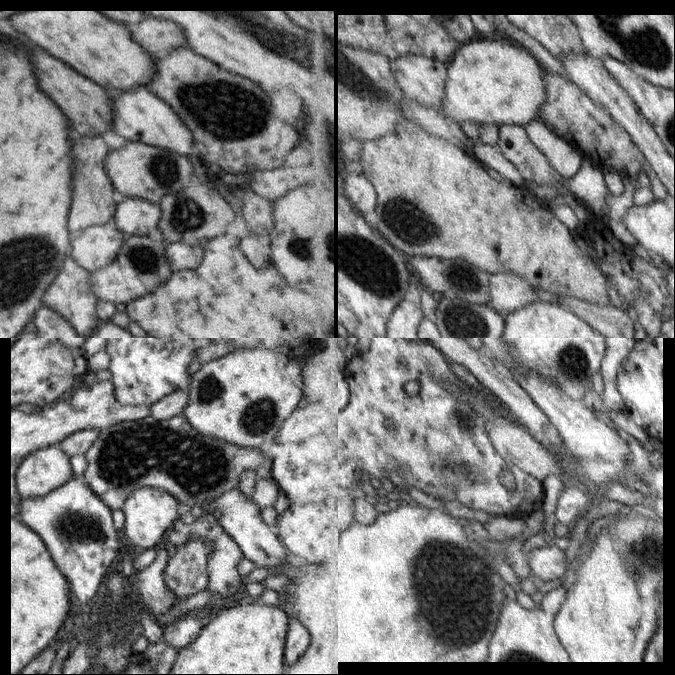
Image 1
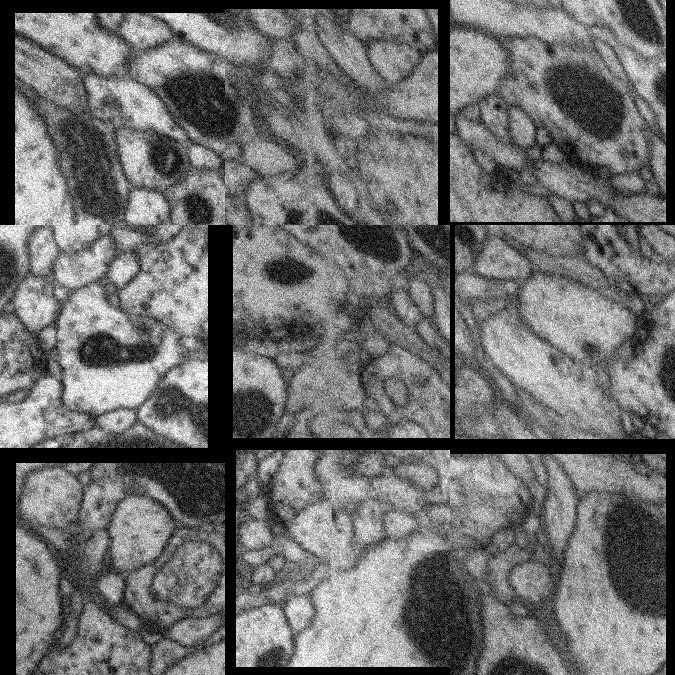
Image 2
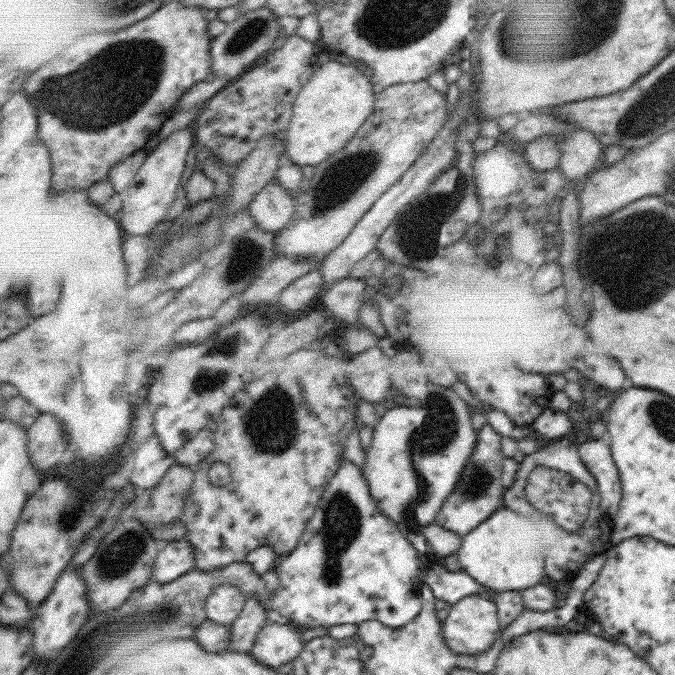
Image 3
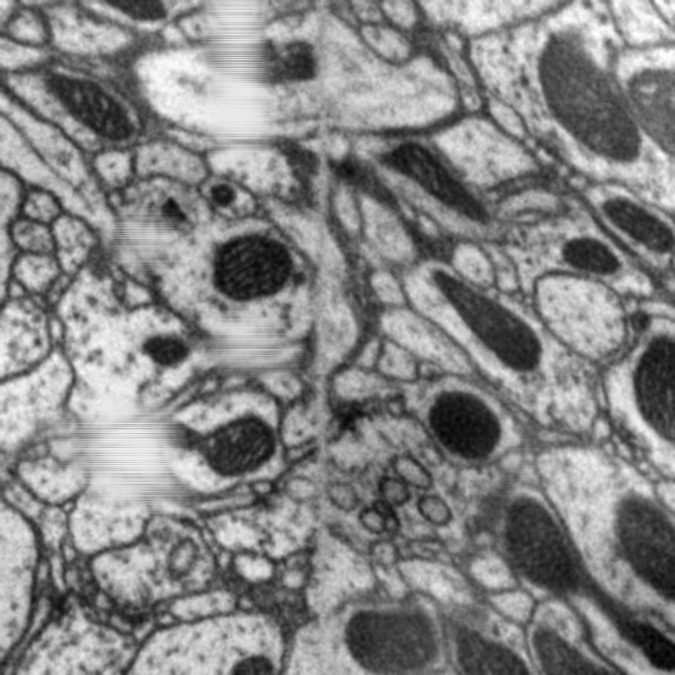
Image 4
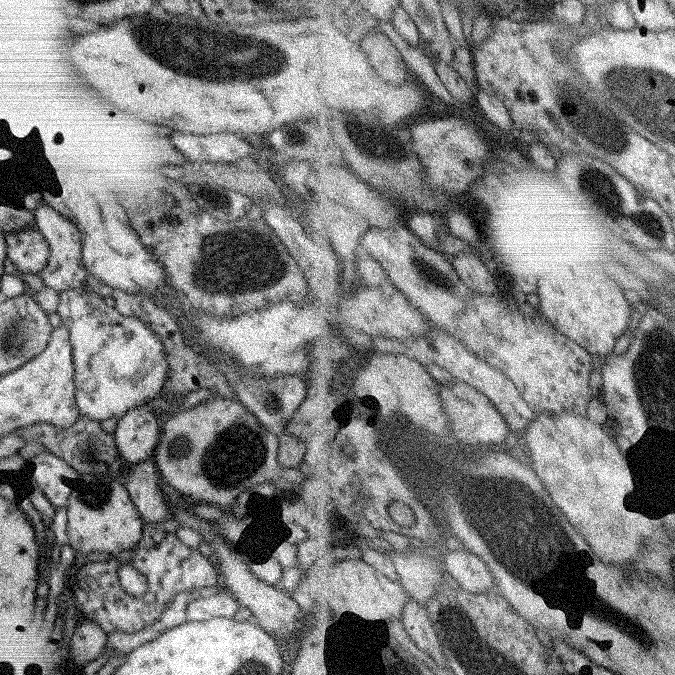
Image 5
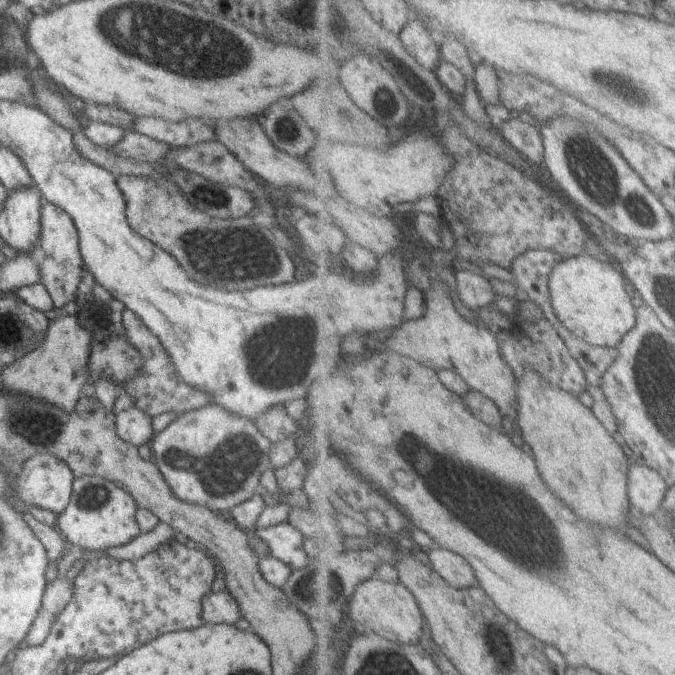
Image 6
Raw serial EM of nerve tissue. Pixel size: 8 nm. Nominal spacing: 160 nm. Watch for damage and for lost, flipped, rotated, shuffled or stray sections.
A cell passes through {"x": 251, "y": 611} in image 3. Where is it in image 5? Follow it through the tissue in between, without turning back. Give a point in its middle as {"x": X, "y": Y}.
{"x": 10, "y": 219}

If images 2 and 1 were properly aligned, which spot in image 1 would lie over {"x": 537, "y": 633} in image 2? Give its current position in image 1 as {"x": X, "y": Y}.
{"x": 533, "y": 616}

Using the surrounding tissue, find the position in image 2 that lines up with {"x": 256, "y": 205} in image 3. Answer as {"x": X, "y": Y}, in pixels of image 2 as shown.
{"x": 486, "y": 240}

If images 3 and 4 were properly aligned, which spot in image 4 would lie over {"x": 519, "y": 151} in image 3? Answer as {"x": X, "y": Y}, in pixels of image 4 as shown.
{"x": 516, "y": 512}

